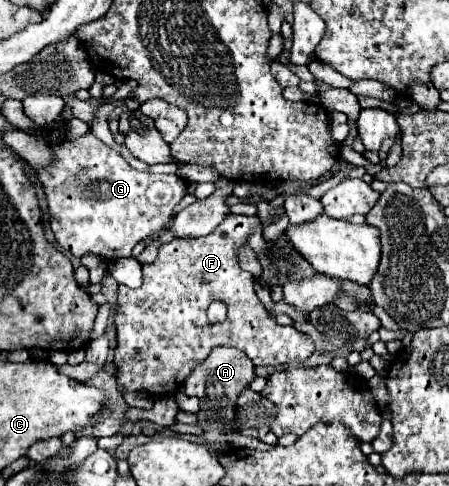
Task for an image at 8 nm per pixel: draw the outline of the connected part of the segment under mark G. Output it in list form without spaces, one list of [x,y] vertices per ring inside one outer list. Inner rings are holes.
[[[86,132],[84,136],[78,136],[76,140],[56,138],[48,142],[48,146],[50,146],[50,152],[54,154],[54,160],[44,168],[34,168],[34,174],[40,180],[48,198],[50,228],[54,232],[54,238],[58,246],[72,252],[76,258],[82,258],[86,254],[100,256],[102,260],[130,258],[132,248],[140,240],[168,226],[168,222],[172,220],[174,208],[188,194],[188,184],[180,176],[148,174],[148,172],[134,170],[118,150],[106,146],[92,132]]]

